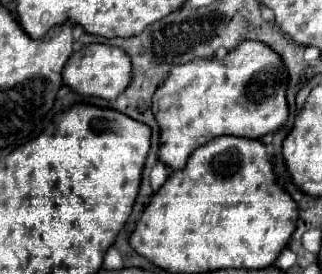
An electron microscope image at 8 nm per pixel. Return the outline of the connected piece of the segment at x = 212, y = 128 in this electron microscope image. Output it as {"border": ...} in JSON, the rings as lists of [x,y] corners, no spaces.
{"border":[[[242,40],[234,50],[230,50],[220,60],[194,58],[192,62],[174,66],[170,70],[170,76],[154,92],[152,98],[152,110],[160,126],[160,150],[158,150],[160,162],[170,166],[172,170],[180,170],[186,166],[186,160],[198,146],[210,142],[216,136],[230,134],[244,138],[262,138],[270,132],[276,132],[288,120],[290,112],[286,102],[286,90],[288,90],[288,70],[284,66],[282,56],[274,52],[268,44],[256,40]]]}

